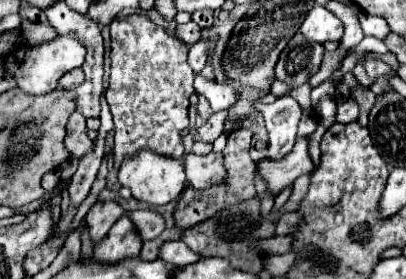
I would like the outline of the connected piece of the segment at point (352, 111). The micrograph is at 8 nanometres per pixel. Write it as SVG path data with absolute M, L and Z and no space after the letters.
M350 99L342 105L338 105L338 113L336 113L336 121L342 121L342 123L350 123L350 121L356 121L358 119L358 105Z

